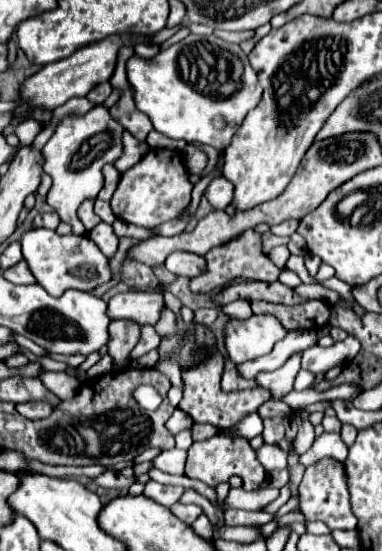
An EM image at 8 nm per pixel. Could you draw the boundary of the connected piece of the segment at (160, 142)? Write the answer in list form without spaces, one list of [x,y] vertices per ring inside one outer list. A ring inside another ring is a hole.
[[[151,130],[149,136],[147,136],[147,144],[151,148],[175,148],[175,150],[183,150],[187,146],[185,140],[173,140],[173,138],[167,138],[165,134],[157,132],[157,130]]]

